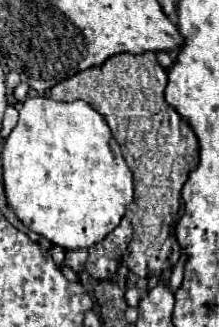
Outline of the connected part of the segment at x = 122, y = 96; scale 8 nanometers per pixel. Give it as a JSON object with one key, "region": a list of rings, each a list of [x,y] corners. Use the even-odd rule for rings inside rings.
{"region":[[[146,51],[140,55],[114,55],[100,67],[80,71],[70,79],[60,81],[50,91],[54,101],[82,99],[100,111],[108,121],[114,139],[122,147],[124,159],[134,173],[134,201],[128,213],[134,237],[124,255],[124,265],[139,277],[162,275],[180,259],[182,247],[176,239],[174,223],[180,217],[182,203],[176,203],[176,197],[180,197],[182,185],[200,161],[198,139],[188,121],[166,103],[164,89],[166,69],[160,67],[152,51]],[[148,197],[154,199],[150,201]]]}

